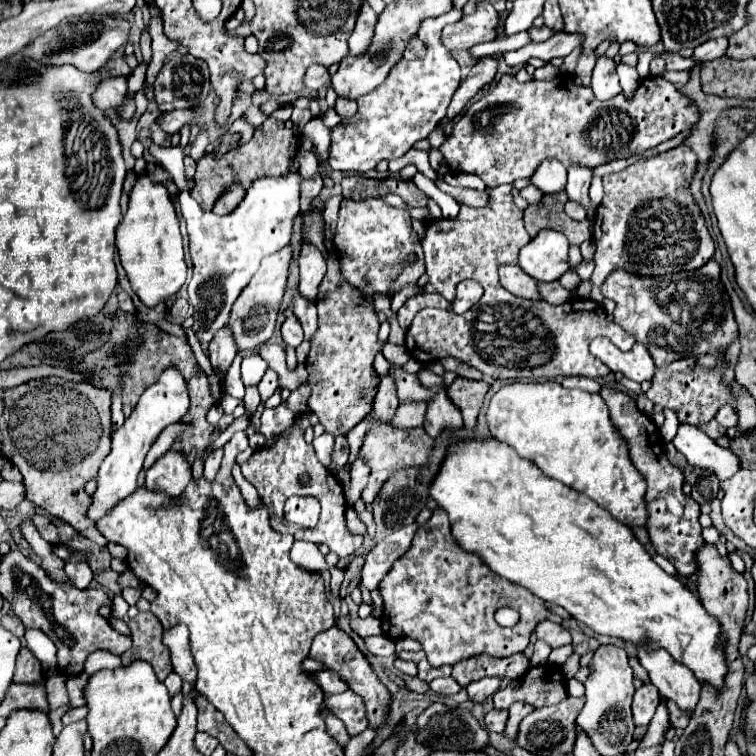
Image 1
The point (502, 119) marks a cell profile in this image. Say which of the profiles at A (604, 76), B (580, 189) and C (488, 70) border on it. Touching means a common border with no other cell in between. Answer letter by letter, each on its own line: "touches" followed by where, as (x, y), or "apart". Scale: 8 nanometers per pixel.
A: touches (600, 99)
B: touches (581, 164)
C: touches (461, 114)

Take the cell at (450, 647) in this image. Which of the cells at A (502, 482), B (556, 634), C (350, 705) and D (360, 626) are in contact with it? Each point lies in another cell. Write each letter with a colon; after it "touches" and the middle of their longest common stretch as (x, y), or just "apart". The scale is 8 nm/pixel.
A: touches (484, 560)
B: touches (539, 622)
C: apart
D: touches (381, 627)

